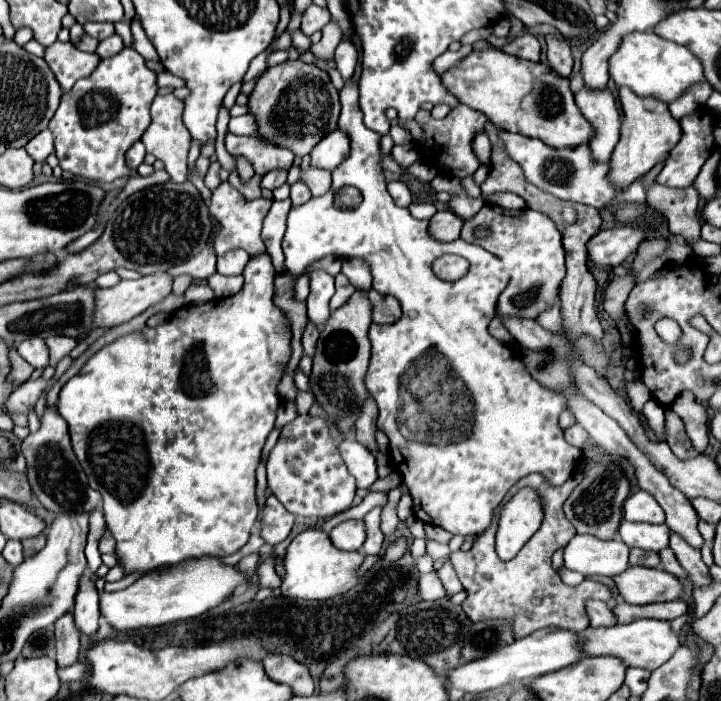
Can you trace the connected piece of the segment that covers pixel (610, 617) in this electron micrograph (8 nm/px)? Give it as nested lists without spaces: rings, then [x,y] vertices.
[[[589,600],[587,602],[587,614],[591,618],[591,626],[615,626],[617,616],[613,612],[613,608],[605,602],[599,600]]]

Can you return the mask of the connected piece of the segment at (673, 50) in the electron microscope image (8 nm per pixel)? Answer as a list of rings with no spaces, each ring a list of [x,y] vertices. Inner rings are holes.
[[[631,32],[623,36],[617,52],[609,58],[609,76],[617,86],[627,86],[639,96],[653,94],[667,102],[679,98],[691,84],[705,80],[703,66],[691,50],[665,40],[655,32]]]

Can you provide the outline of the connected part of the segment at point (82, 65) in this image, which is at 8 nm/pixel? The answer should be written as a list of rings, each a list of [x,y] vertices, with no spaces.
[[[59,40],[55,44],[51,44],[49,48],[45,48],[43,58],[49,64],[49,68],[53,70],[63,92],[71,90],[77,80],[91,76],[91,72],[97,68],[97,64],[101,60],[97,54],[83,52],[83,50],[75,48],[71,42],[59,42]]]

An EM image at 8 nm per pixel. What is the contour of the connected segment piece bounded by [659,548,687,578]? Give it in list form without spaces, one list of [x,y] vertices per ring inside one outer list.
[[[663,548],[663,550],[659,552],[659,558],[661,558],[659,568],[663,568],[663,570],[671,572],[671,574],[673,574],[673,576],[677,576],[677,578],[687,578],[687,574],[681,570],[679,562],[675,560],[675,554],[671,552],[671,548]]]

